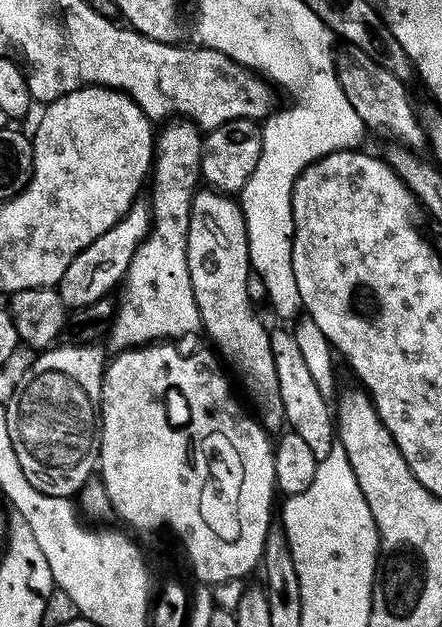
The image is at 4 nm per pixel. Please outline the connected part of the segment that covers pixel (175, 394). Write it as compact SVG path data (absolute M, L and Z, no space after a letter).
M153 342L151 344L144 345L143 348L129 348L127 352L116 352L115 355L107 361L104 369L104 381L102 382L102 390L100 391L100 459L98 461L98 479L103 484L106 494L110 498L112 503L112 512L115 513L120 520L128 516L124 524L129 525L131 520L136 520L130 525L131 529L135 529L137 524L172 524L172 528L176 528L176 532L180 532L180 540L184 540L184 544L178 544L172 550L174 556L179 556L178 560L182 564L189 566L188 572L190 574L191 582L189 587L191 589L197 589L204 586L211 586L220 582L227 582L230 579L244 580L247 577L247 572L252 567L261 563L264 555L264 543L266 542L266 534L268 529L273 527L274 520L272 520L272 492L277 491L276 479L274 478L274 458L272 457L272 449L274 447L273 441L270 439L269 433L266 431L263 424L251 411L248 412L242 405L236 401L236 396L232 393L232 388L228 385L228 380L224 377L225 369L222 367L221 361L218 359L217 353L213 351L211 347L208 348L195 348L194 345L188 344L192 342Z

